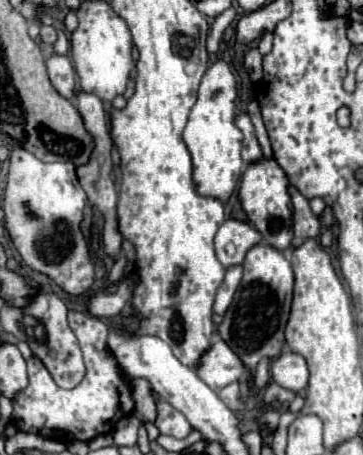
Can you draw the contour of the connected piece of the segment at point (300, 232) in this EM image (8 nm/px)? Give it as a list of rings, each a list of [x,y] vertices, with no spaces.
[[[293,186],[289,188],[289,194],[291,194],[293,208],[295,208],[295,214],[293,214],[293,220],[295,220],[295,222],[293,222],[293,226],[295,226],[295,236],[293,236],[293,242],[291,242],[291,250],[295,250],[295,248],[301,246],[305,240],[319,236],[319,232],[321,232],[321,222],[313,216],[307,198],[303,198]]]

